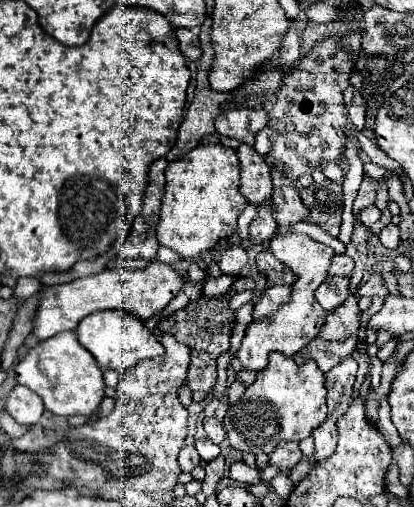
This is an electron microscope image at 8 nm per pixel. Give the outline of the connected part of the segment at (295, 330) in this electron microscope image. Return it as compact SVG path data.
M277 232L269 240L269 250L279 262L283 262L287 268L291 268L297 274L297 280L293 284L293 296L291 296L289 304L283 304L275 314L271 314L263 320L253 320L247 326L245 338L243 338L241 348L237 350L235 356L243 364L243 370L249 370L249 372L265 370L269 364L269 354L273 350L293 356L295 352L305 348L319 334L319 330L325 322L325 310L315 302L313 292L327 278L333 250L329 246L313 240L311 236L291 234L291 232Z

